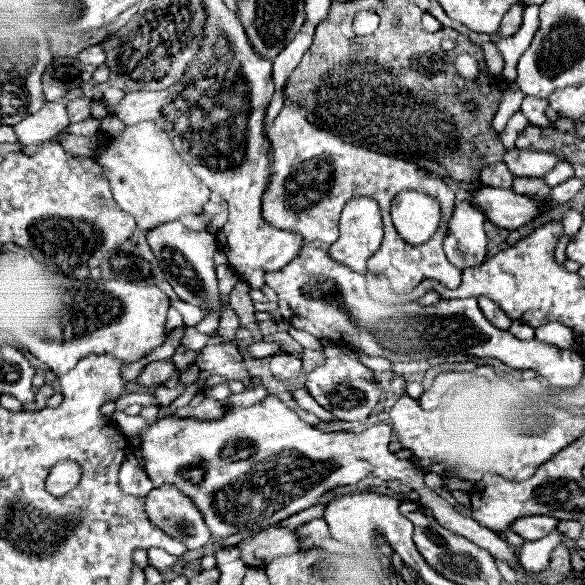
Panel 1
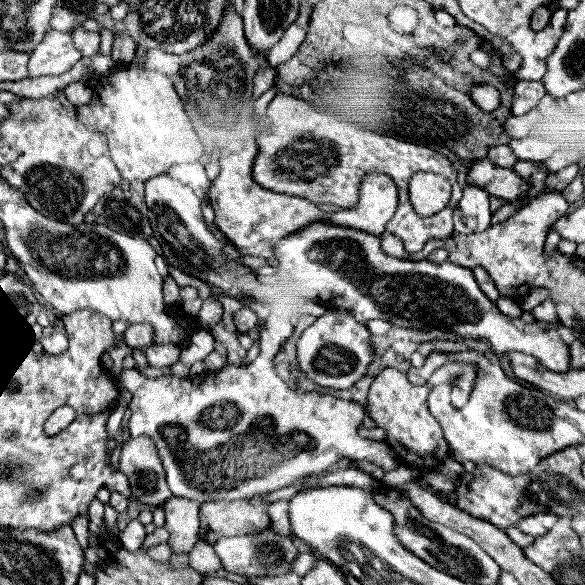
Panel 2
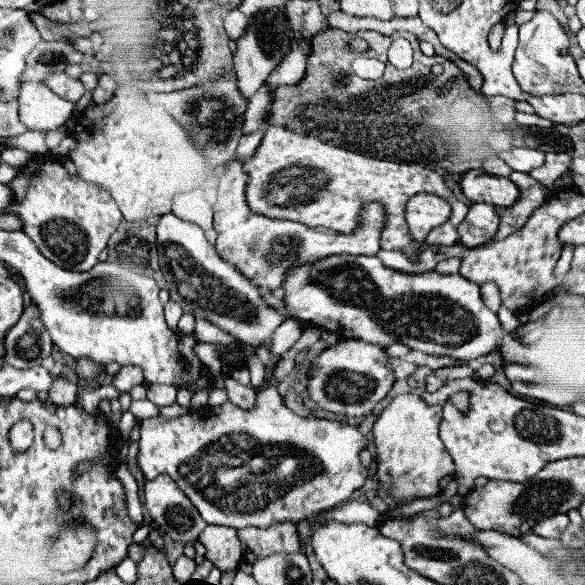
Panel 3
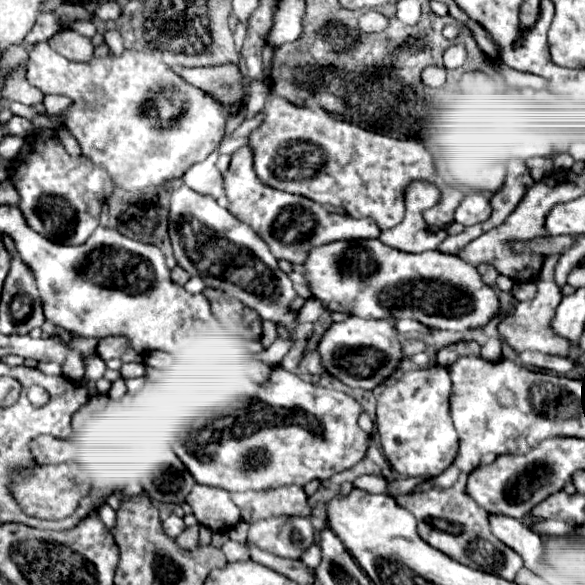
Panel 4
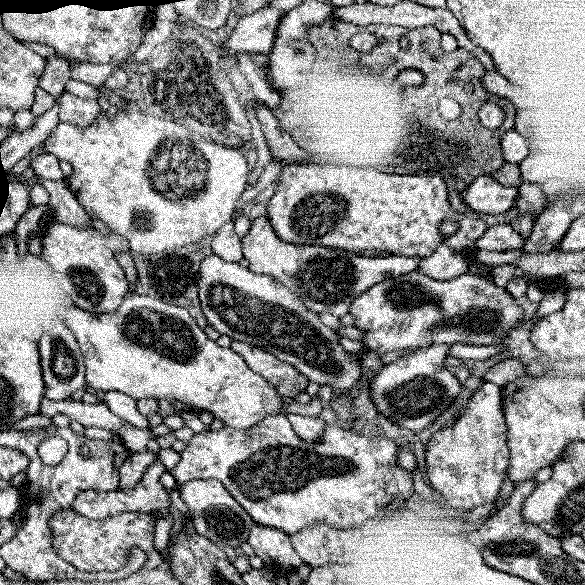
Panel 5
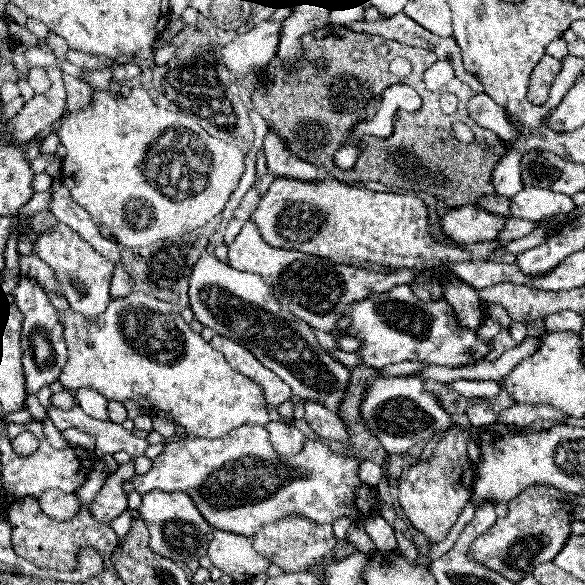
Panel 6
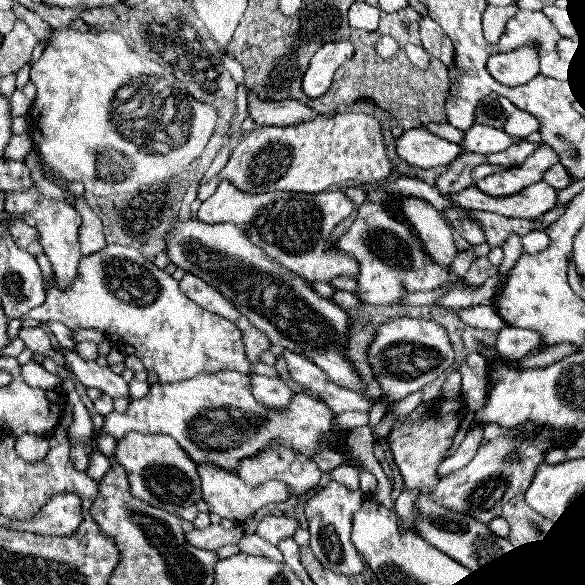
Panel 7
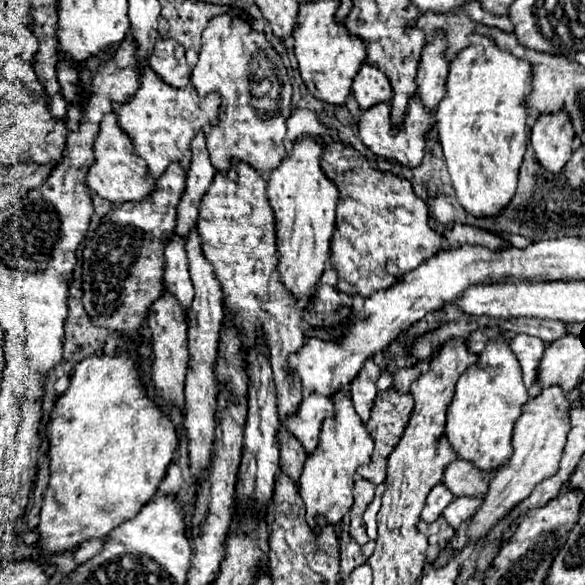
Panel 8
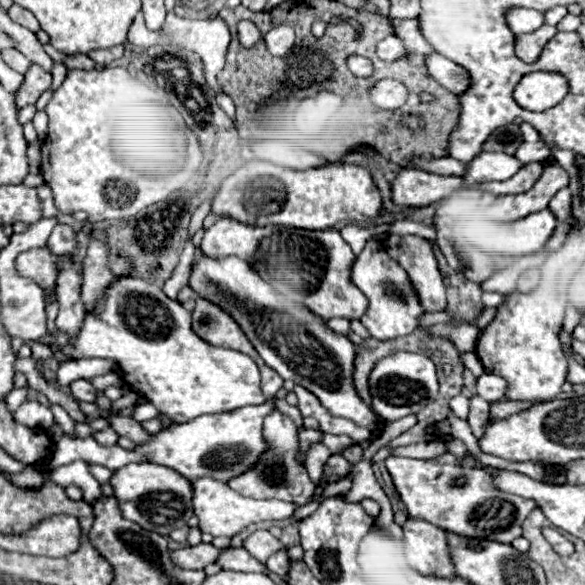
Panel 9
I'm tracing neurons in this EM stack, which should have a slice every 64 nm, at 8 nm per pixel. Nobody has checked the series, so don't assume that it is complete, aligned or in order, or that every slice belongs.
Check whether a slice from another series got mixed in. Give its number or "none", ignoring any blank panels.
8

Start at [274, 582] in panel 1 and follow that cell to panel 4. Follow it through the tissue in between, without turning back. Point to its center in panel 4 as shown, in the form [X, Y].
[286, 537]

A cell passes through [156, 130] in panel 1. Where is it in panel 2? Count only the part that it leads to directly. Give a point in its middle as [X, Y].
[146, 129]

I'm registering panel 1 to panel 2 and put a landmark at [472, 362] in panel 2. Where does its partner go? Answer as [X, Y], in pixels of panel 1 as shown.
[483, 381]

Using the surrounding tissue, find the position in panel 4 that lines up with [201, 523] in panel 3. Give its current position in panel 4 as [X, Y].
[192, 487]

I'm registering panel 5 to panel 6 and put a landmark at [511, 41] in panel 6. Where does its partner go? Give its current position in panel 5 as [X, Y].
[505, 8]

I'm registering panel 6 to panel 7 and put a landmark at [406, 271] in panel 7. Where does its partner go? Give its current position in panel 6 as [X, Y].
[422, 340]

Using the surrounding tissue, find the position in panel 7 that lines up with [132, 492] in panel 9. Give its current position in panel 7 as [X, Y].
[133, 464]

